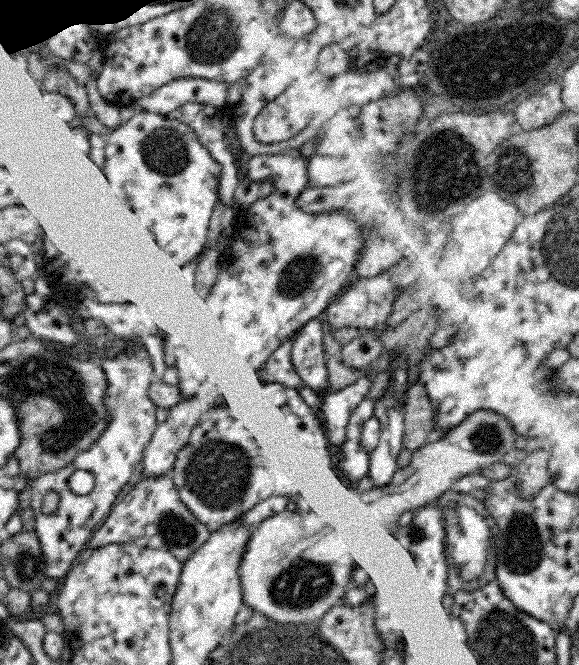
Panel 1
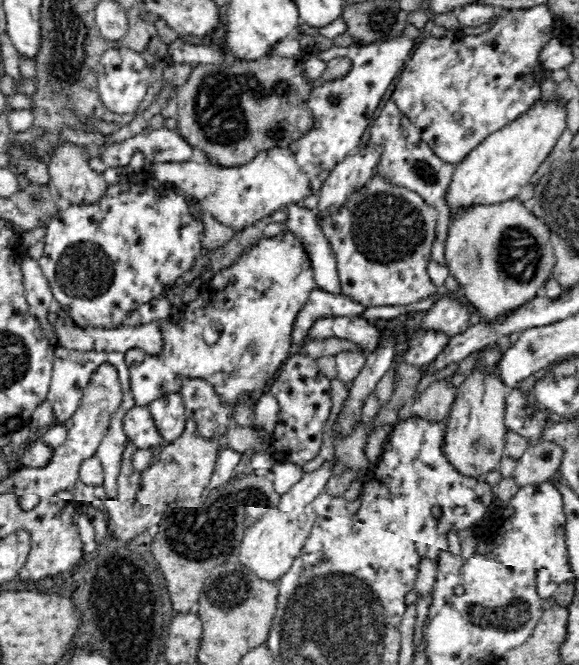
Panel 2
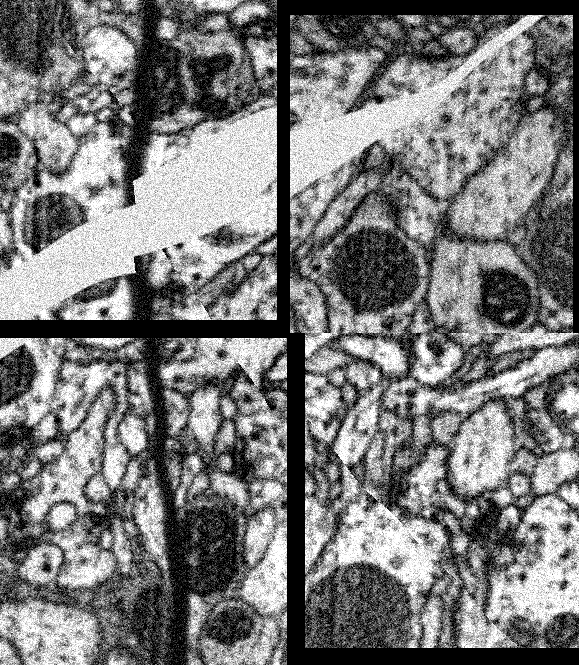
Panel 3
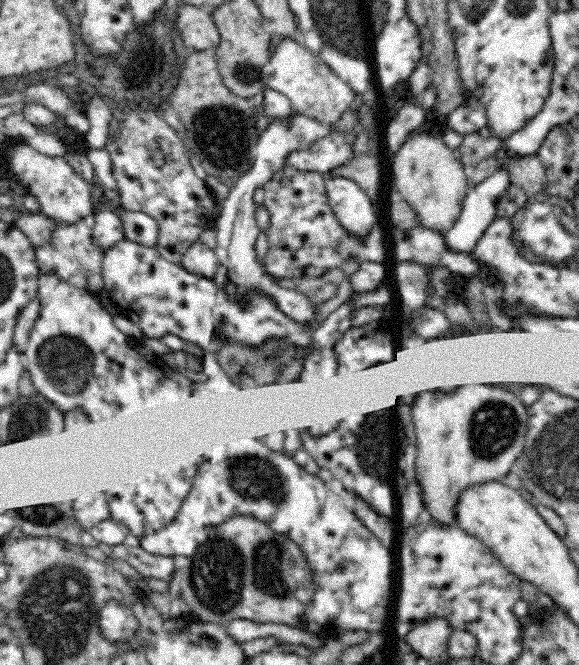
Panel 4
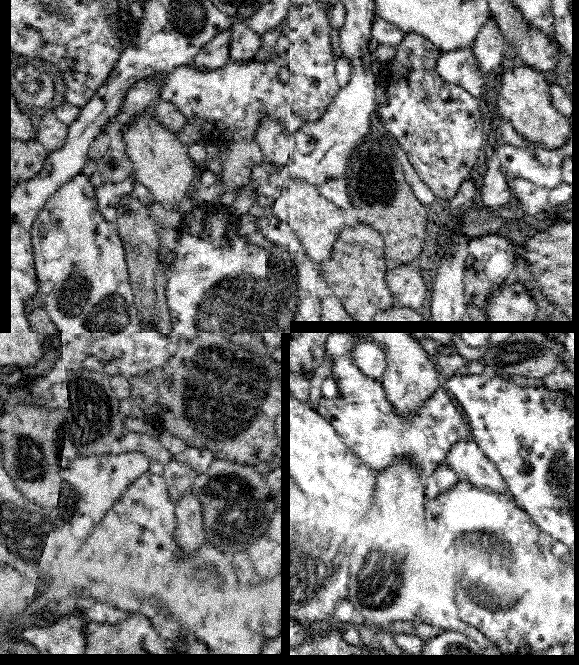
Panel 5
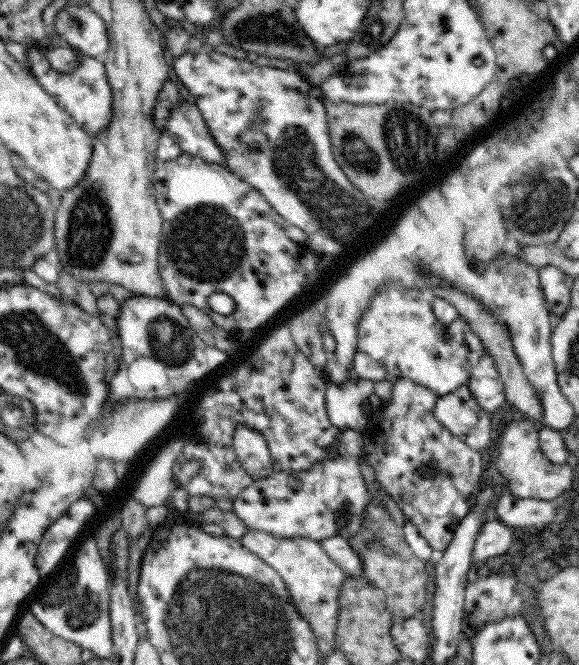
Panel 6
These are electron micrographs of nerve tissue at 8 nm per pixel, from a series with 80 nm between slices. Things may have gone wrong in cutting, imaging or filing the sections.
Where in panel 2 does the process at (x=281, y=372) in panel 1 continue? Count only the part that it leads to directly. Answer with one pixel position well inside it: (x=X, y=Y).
(x=319, y=305)

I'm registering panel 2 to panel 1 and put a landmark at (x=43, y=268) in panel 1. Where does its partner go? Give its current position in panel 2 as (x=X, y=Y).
(x=122, y=174)

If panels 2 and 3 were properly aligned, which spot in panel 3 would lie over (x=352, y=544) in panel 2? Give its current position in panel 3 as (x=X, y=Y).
(x=373, y=536)

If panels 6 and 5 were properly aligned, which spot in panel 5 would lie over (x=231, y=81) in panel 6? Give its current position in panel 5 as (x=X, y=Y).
(x=502, y=405)

